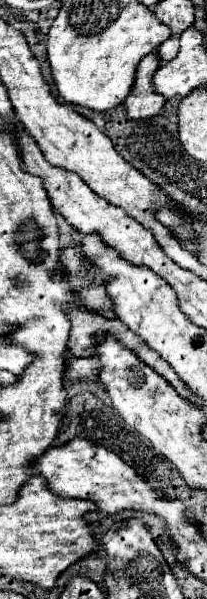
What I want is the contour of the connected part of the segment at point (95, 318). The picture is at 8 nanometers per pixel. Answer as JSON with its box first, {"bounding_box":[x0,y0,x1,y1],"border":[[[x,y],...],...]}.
{"bounding_box":[68,307,186,397],"border":[[[76,307],[70,309],[68,349],[72,351],[74,357],[90,357],[92,347],[94,347],[98,335],[102,335],[102,333],[116,335],[116,339],[124,347],[130,347],[140,359],[144,359],[146,365],[154,367],[154,371],[158,371],[164,379],[168,379],[168,383],[182,397],[186,397],[186,387],[182,387],[182,383],[178,383],[178,377],[174,375],[174,371],[170,371],[170,367],[166,367],[166,363],[162,363],[162,359],[158,359],[158,355],[154,355],[154,351],[150,351],[148,347],[142,347],[142,341],[132,331],[126,331],[122,327],[122,323],[118,323],[118,319],[108,319],[98,313],[90,313],[90,311],[78,311]]]}

